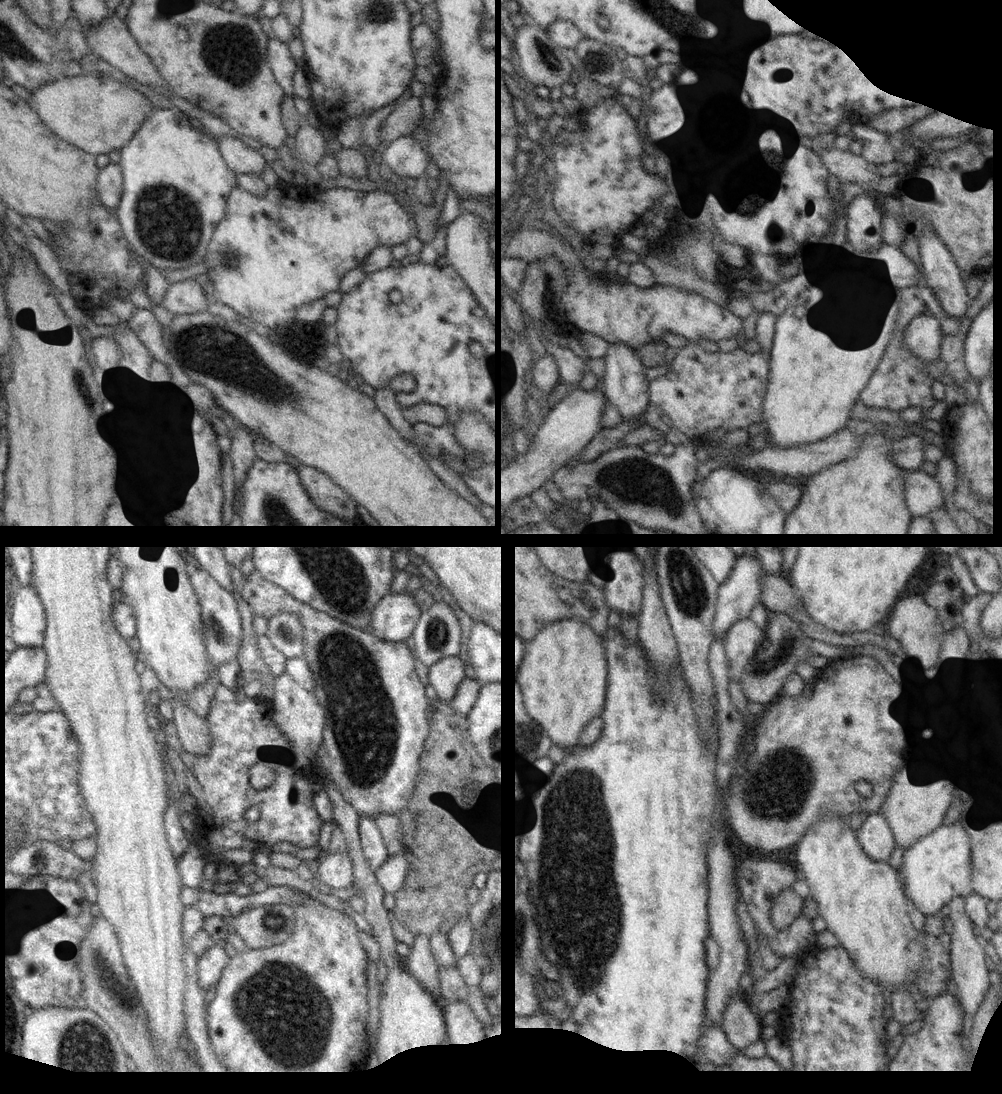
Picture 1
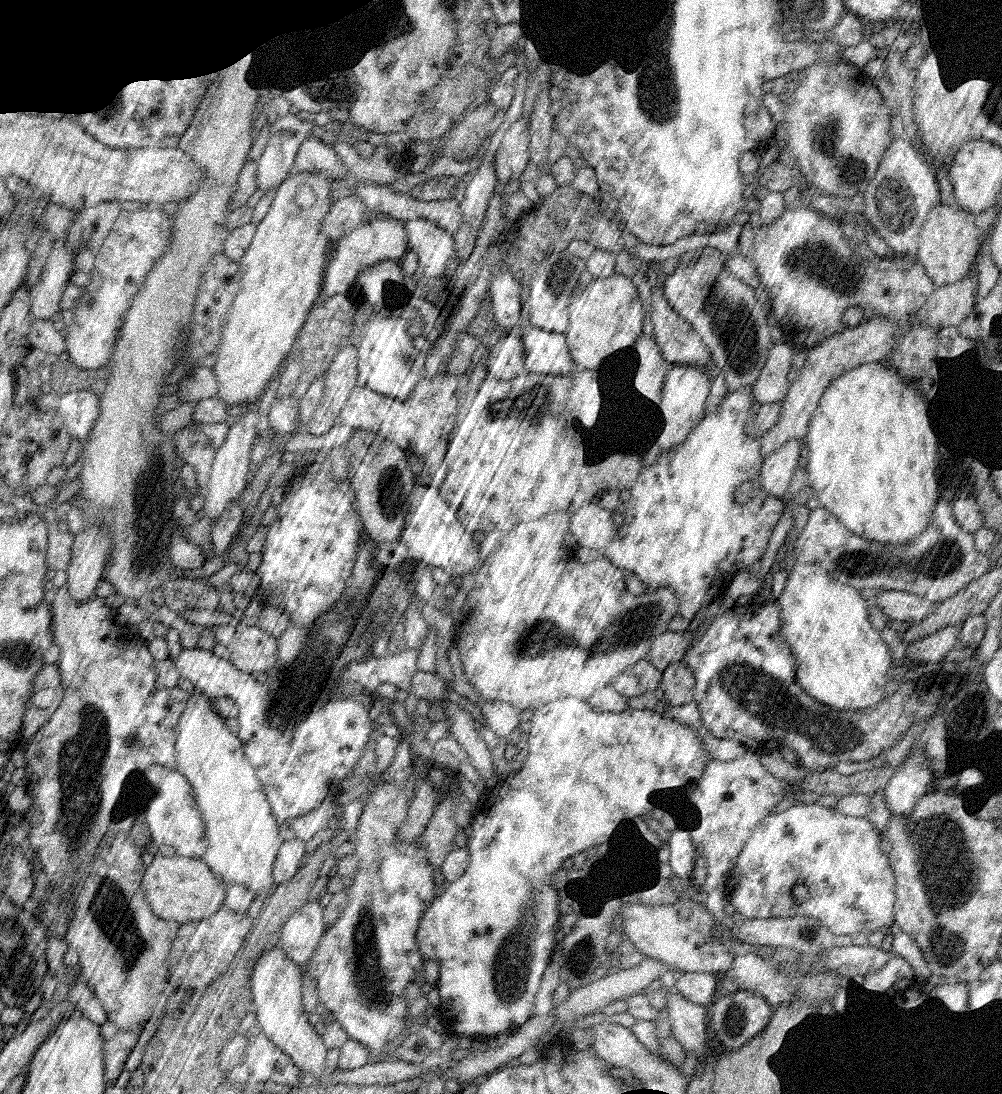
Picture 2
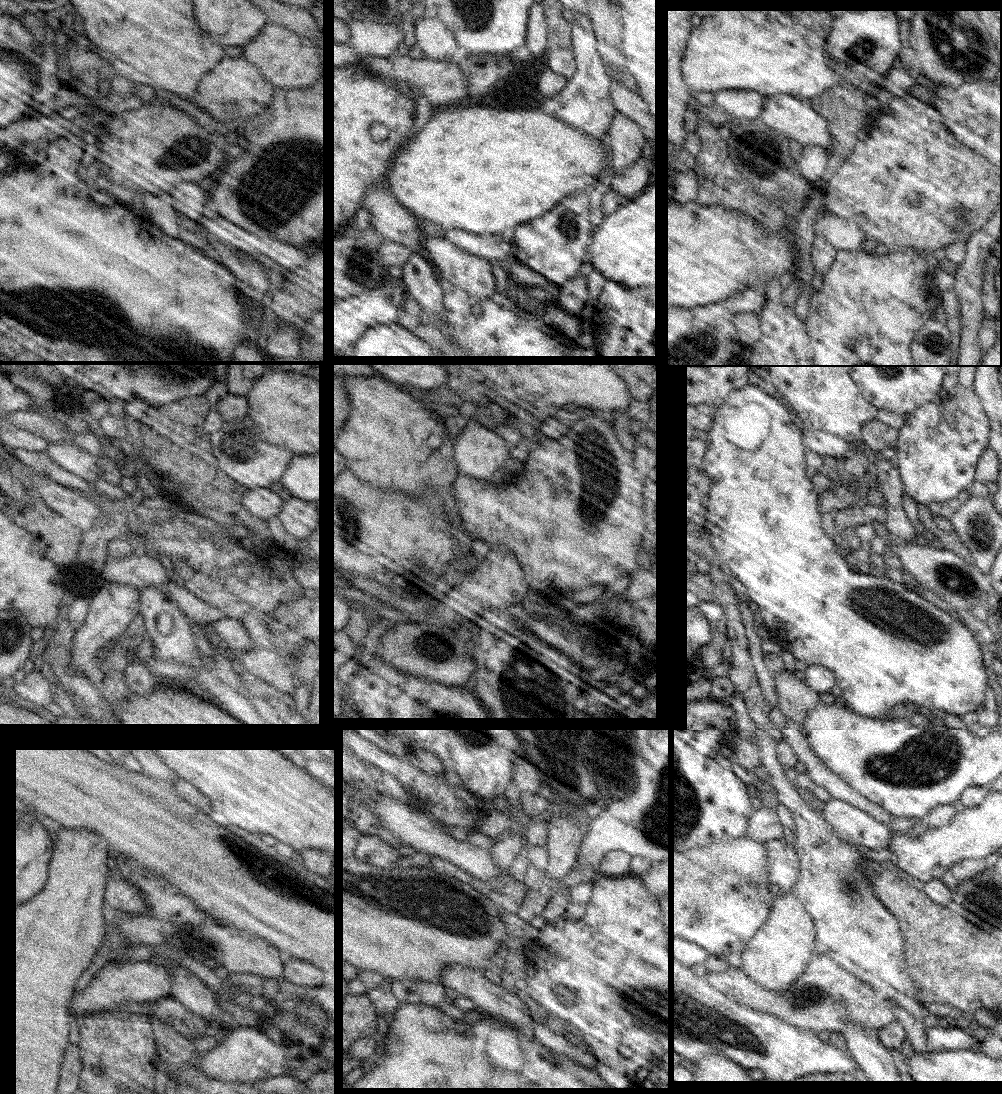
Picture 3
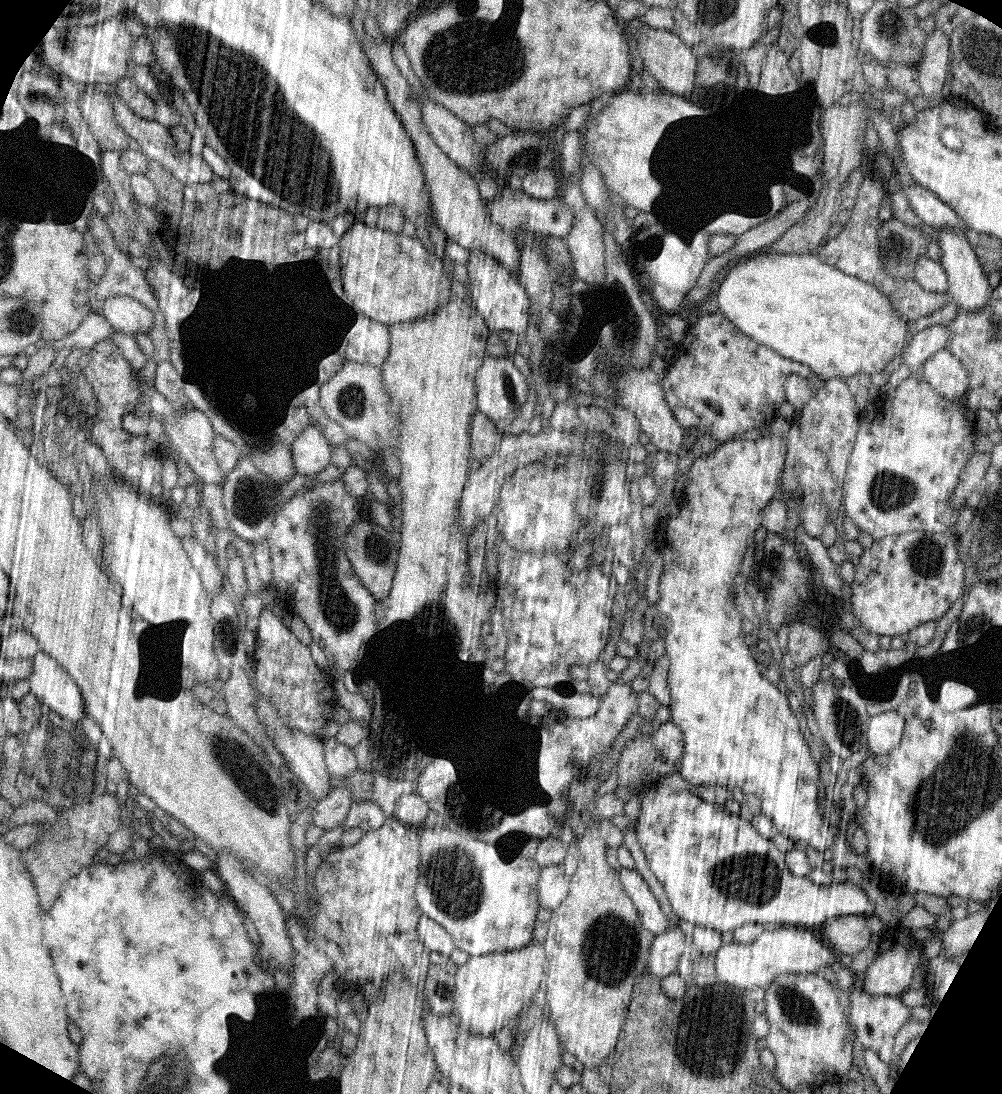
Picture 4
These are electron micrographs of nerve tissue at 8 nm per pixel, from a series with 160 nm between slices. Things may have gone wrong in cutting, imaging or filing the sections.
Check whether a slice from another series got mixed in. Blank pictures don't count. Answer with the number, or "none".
none

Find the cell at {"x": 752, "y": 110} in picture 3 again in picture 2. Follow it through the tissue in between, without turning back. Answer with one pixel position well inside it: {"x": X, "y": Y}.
{"x": 1000, "y": 674}

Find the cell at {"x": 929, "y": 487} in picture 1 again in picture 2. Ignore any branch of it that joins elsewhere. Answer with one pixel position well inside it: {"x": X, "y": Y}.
{"x": 897, "y": 604}

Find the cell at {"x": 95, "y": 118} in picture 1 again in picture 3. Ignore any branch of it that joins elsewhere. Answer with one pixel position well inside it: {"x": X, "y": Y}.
{"x": 775, "y": 955}

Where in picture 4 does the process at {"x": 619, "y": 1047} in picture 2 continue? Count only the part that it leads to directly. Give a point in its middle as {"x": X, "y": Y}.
{"x": 885, "y": 730}

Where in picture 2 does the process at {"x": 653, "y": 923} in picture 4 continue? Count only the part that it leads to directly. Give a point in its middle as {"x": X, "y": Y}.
{"x": 303, "y": 930}

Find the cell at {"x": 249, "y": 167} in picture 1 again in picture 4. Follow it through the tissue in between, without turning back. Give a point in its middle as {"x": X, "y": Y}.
{"x": 552, "y": 887}

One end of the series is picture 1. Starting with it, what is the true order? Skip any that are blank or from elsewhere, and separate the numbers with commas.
1, 4, 3, 2

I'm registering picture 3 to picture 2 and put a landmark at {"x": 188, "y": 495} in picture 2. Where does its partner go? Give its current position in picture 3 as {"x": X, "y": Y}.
{"x": 397, "y": 853}

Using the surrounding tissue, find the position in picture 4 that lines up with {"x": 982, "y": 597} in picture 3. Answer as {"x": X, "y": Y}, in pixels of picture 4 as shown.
{"x": 854, "y": 741}

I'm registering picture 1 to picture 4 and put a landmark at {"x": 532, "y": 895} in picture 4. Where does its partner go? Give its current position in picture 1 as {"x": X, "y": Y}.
{"x": 209, "y": 154}

